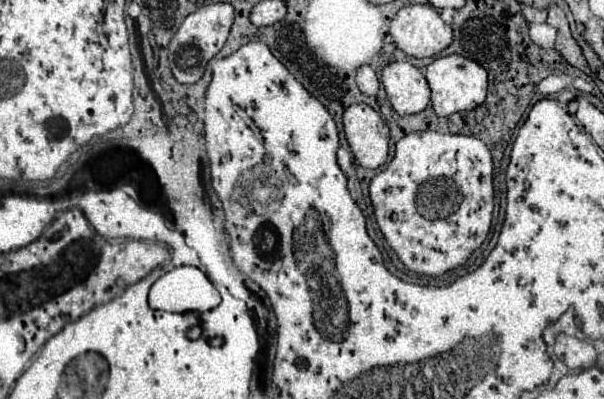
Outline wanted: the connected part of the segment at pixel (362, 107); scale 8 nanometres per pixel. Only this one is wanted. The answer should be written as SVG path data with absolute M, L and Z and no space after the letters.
M357 103L343 113L343 131L349 147L361 167L377 169L388 159L389 128L365 103Z

